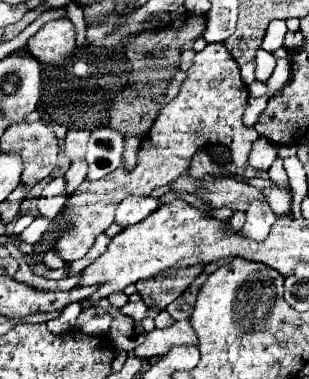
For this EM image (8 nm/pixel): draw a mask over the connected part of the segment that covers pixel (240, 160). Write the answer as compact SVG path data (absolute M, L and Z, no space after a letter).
M208 44L202 52L196 54L194 64L186 74L188 76L178 96L160 110L154 126L142 140L138 166L132 172L124 172L124 168L118 168L96 182L82 182L78 190L68 198L68 214L64 218L70 224L70 230L66 230L54 246L64 262L78 260L90 250L96 236L114 222L114 206L122 198L130 194L146 196L154 188L170 184L174 178L180 176L180 172L190 166L190 158L198 149L206 148L210 144L222 144L230 150L234 166L246 166L258 134L254 132L254 128L248 128L242 122L242 114L248 106L250 94L248 86L240 80L238 64L234 62L234 58L230 58L224 44Z

